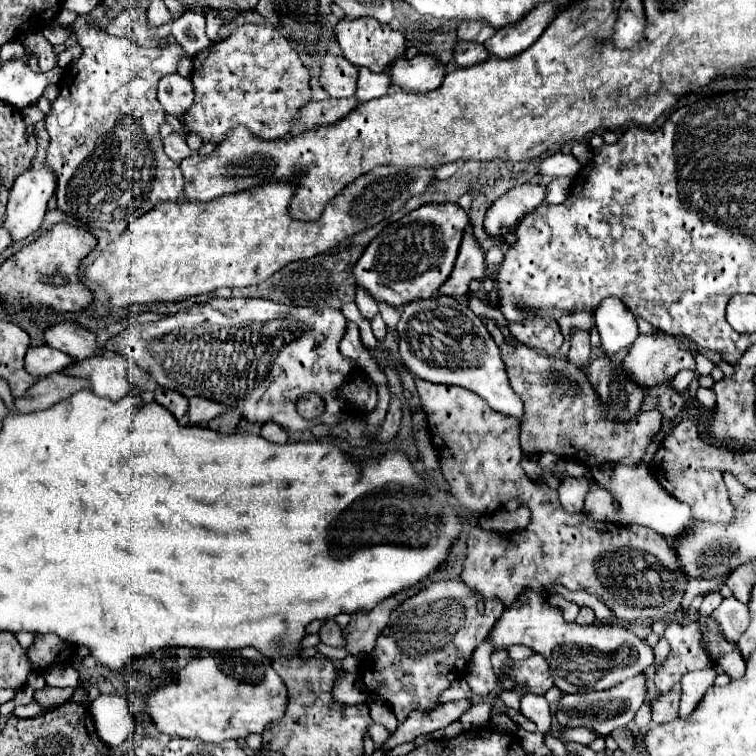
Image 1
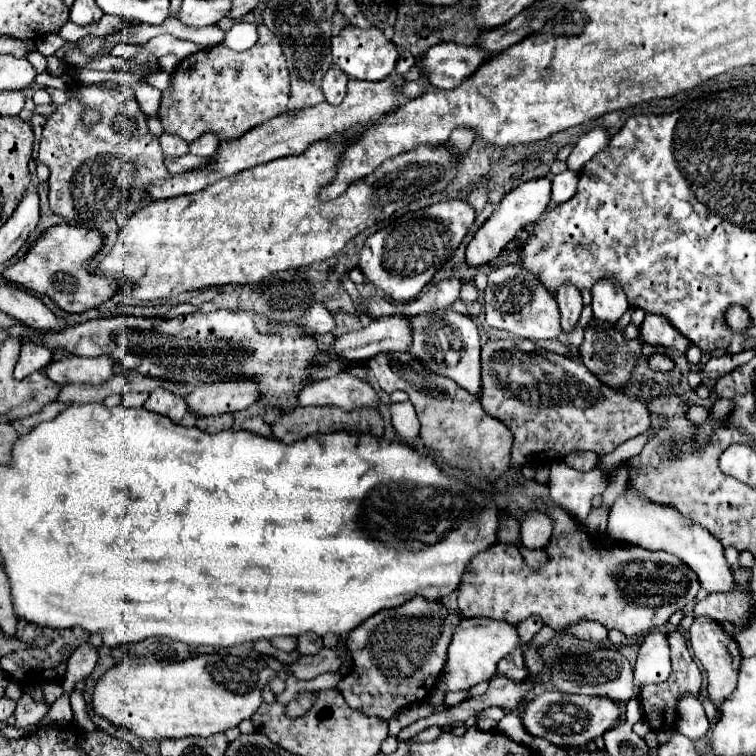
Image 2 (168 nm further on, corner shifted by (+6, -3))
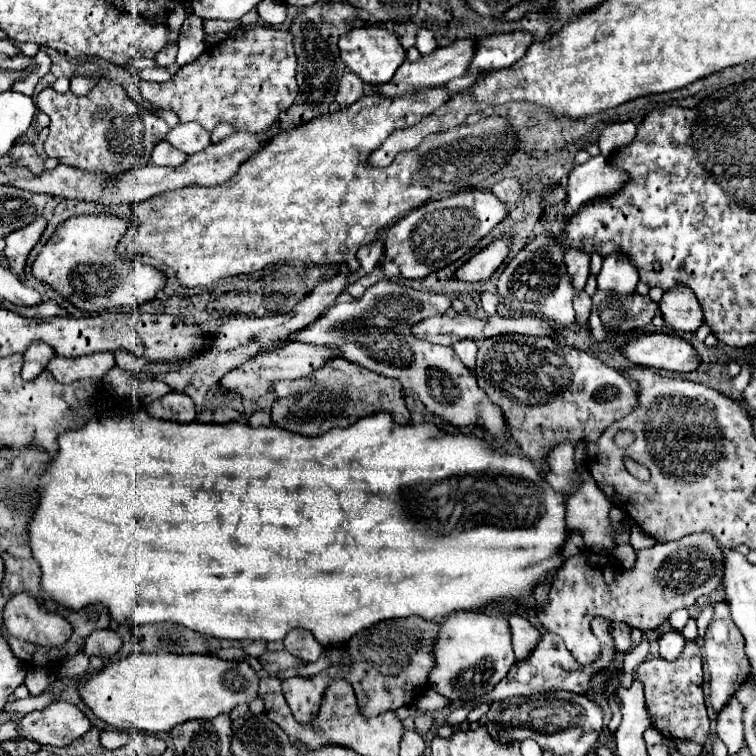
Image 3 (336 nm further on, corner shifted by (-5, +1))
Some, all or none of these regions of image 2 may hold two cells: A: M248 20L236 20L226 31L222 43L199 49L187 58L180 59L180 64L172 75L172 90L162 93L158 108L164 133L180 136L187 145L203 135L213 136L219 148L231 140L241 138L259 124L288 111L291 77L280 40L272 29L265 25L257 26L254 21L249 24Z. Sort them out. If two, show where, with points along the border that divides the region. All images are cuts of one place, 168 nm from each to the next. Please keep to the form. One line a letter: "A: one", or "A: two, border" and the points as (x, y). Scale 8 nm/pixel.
A: two, border (258, 26), (256, 42), (246, 49), (236, 50), (222, 43)

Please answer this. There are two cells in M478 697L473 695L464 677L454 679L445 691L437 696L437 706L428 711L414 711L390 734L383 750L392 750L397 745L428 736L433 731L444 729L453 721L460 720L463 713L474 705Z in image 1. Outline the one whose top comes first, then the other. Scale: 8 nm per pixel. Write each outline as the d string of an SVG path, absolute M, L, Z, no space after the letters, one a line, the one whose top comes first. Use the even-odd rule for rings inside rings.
M462 677L460 679L454 679L451 686L437 696L437 704L445 704L447 702L468 698L474 701L478 700L478 697L473 695L465 678Z
M460 699L445 704L438 704L428 711L414 711L390 734L383 750L392 750L397 745L415 741L417 737L428 736L433 731L444 729L453 721L460 720L463 713L474 705L472 699Z

